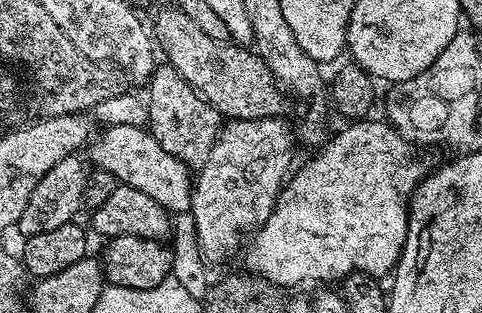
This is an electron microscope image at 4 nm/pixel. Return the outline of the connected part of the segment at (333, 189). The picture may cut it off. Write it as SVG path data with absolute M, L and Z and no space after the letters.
M368 118L349 123L352 125L342 129L328 145L325 143L313 160L306 161L301 168L299 165L289 175L266 222L251 233L252 241L243 245L243 267L251 275L266 278L281 290L289 290L307 280L340 282L352 272L383 278L395 269L406 242L408 206L416 185L426 175L426 167L423 158L416 153L417 145L392 125L383 119L364 119Z

